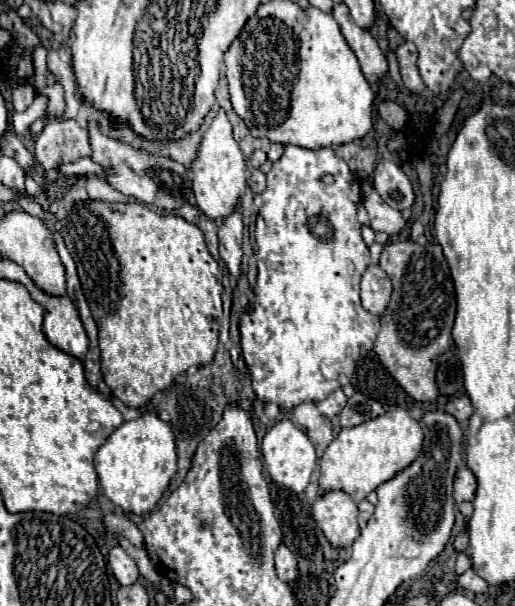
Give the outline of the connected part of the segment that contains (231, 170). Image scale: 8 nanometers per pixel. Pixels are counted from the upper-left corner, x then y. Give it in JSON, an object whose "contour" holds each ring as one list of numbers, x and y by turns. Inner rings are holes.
{"contour":[[219,110,211,128,203,136,201,148,193,162,193,194,197,208,213,222,221,224,231,212,237,210,241,196,245,194,245,158,231,134,231,124,223,110]]}

